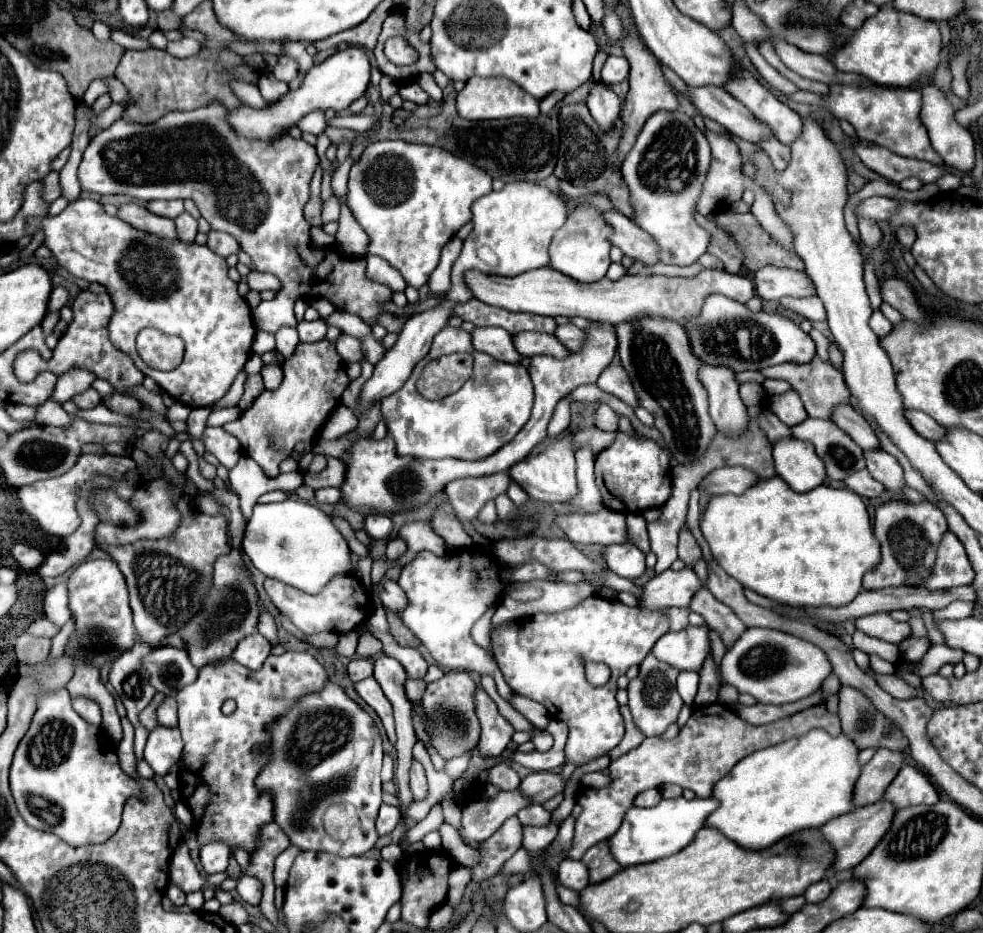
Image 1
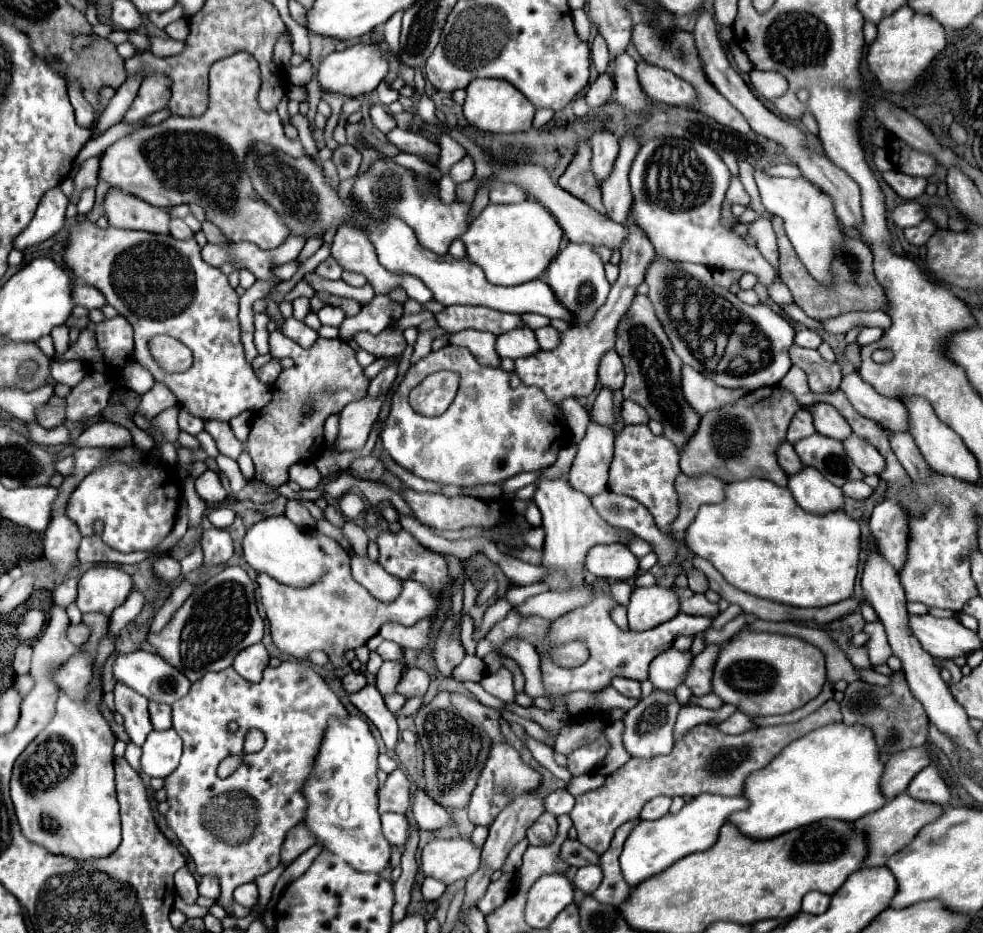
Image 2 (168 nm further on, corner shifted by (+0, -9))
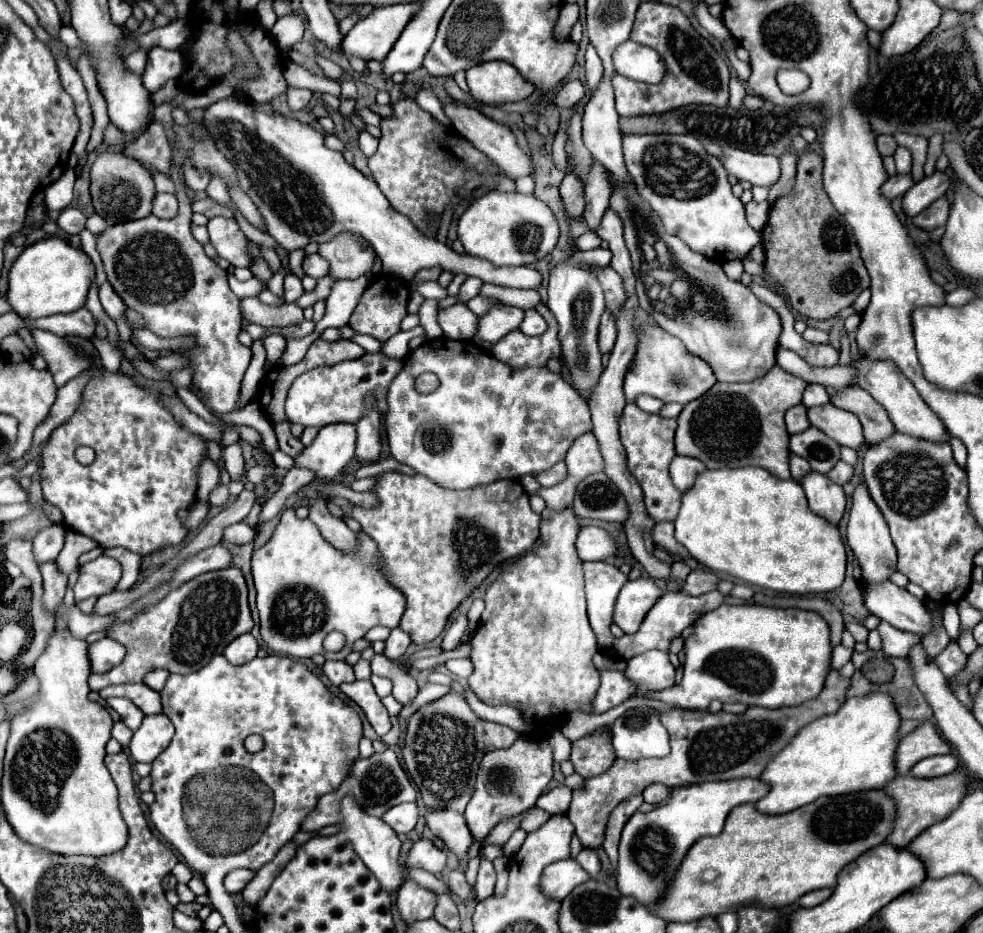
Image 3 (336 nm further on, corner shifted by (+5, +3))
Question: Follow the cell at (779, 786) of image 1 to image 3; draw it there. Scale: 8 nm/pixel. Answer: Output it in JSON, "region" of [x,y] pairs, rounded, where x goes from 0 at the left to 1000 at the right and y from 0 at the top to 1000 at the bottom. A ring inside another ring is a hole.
{"region":[[[887,742],[879,748],[865,748],[861,750],[855,761],[846,767],[836,767],[834,772],[828,772],[822,776],[822,780],[816,780],[798,806],[793,810],[785,812],[785,819],[775,827],[775,838],[783,842],[783,849],[769,860],[769,866],[773,870],[781,872],[800,872],[810,866],[816,866],[834,853],[857,853],[863,849],[879,849],[879,847],[897,847],[909,832],[909,806],[914,800],[914,778],[916,767],[905,750],[905,746]]]}

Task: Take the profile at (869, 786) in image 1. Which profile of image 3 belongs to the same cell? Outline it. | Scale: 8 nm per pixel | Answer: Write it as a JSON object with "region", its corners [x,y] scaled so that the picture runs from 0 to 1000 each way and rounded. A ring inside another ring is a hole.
{"region":[[[940,774],[930,785],[926,785],[914,795],[911,827],[920,832],[938,812],[952,810],[952,808],[964,808],[964,806],[966,806],[966,797],[954,787],[948,774]]]}

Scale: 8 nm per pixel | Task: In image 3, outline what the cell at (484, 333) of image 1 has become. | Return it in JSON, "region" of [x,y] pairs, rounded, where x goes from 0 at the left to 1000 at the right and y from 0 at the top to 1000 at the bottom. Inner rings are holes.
{"region":[[[462,326],[454,332],[446,332],[446,347],[454,362],[480,364],[486,356],[486,339],[474,326]]]}

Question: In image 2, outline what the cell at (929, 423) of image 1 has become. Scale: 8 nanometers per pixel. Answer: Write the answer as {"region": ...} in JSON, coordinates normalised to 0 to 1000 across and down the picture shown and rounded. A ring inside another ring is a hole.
{"region":[[[872,399],[858,403],[854,418],[862,424],[862,429],[868,433],[868,437],[874,444],[894,452],[896,457],[900,457],[904,461],[923,463],[925,457],[921,450],[919,431],[892,422],[890,416],[886,416],[882,409],[878,409],[878,405]]]}

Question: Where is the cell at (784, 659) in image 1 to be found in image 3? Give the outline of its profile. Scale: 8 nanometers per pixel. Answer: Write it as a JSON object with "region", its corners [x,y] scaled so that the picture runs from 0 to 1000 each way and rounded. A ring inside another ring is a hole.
{"region":[[[734,647],[732,652],[714,658],[706,669],[706,680],[698,684],[698,710],[696,710],[694,731],[675,742],[650,746],[684,752],[698,761],[718,761],[722,750],[726,748],[734,752],[755,752],[759,757],[775,757],[775,759],[810,757],[834,744],[838,735],[838,727],[844,718],[844,705],[846,705],[844,673],[834,658],[824,654],[810,654],[810,652],[796,654],[796,652],[779,652],[779,650]]]}

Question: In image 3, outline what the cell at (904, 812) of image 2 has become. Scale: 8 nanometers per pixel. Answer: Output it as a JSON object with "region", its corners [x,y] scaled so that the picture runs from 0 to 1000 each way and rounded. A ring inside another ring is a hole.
{"region":[[[968,827],[964,832],[956,834],[930,834],[930,832],[911,832],[903,842],[901,851],[909,857],[911,875],[907,883],[907,892],[901,898],[901,905],[907,905],[911,909],[922,909],[940,887],[944,887],[950,881],[960,879],[981,855],[983,851],[983,832],[977,827]]]}

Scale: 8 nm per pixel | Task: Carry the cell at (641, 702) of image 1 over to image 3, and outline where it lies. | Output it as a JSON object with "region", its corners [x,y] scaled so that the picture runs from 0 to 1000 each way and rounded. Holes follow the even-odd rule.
{"region":[[[657,755],[637,761],[623,776],[623,797],[627,812],[635,815],[671,812],[682,806],[680,785],[671,774],[671,765]]]}

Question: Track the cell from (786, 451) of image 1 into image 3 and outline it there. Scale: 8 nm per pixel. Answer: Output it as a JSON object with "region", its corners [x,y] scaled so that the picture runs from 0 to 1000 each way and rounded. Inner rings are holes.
{"region":[[[824,506],[814,514],[824,547],[846,557],[846,559],[855,559],[859,544],[861,544],[861,534],[859,534],[859,525],[852,519],[846,519],[842,514],[842,510],[834,508],[834,506]]]}

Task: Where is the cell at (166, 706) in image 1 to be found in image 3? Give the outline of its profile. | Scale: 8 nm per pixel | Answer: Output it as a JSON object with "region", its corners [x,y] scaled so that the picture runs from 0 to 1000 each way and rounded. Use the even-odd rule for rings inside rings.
{"region":[[[116,733],[110,735],[106,740],[102,740],[104,748],[112,748],[112,746],[126,746],[132,748],[146,765],[163,765],[165,763],[165,750],[163,744],[155,737],[151,737],[149,733]]]}

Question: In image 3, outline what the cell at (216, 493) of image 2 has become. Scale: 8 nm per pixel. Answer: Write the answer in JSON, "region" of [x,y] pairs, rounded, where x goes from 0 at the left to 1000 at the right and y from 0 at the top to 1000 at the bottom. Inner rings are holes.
{"region":[[[222,519],[216,527],[214,527],[214,540],[216,542],[224,542],[228,538],[232,538],[234,529],[232,529],[232,521],[230,519]]]}

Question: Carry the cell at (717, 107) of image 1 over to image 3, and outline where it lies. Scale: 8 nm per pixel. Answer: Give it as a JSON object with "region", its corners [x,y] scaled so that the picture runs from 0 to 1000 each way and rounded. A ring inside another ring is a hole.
{"region":[[[643,43],[627,51],[625,71],[629,79],[657,90],[669,90],[678,77],[675,64],[671,64],[671,58],[665,51],[647,47]]]}

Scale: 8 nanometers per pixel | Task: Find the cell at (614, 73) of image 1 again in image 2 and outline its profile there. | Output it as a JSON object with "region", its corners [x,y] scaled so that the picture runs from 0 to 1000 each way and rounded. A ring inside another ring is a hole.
{"region":[[[611,79],[597,96],[595,107],[599,111],[599,116],[609,116],[615,111],[615,107],[620,105],[620,99],[624,99],[624,90],[620,90],[620,81]]]}

